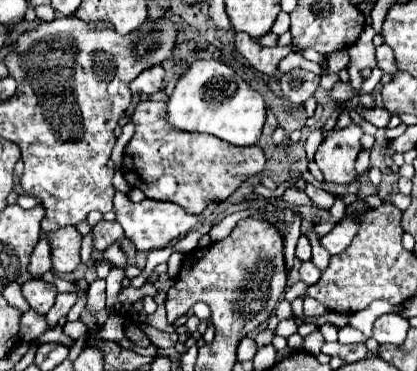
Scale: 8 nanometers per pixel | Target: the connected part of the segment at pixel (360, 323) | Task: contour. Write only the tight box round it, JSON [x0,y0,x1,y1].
[349,303,401,338]

